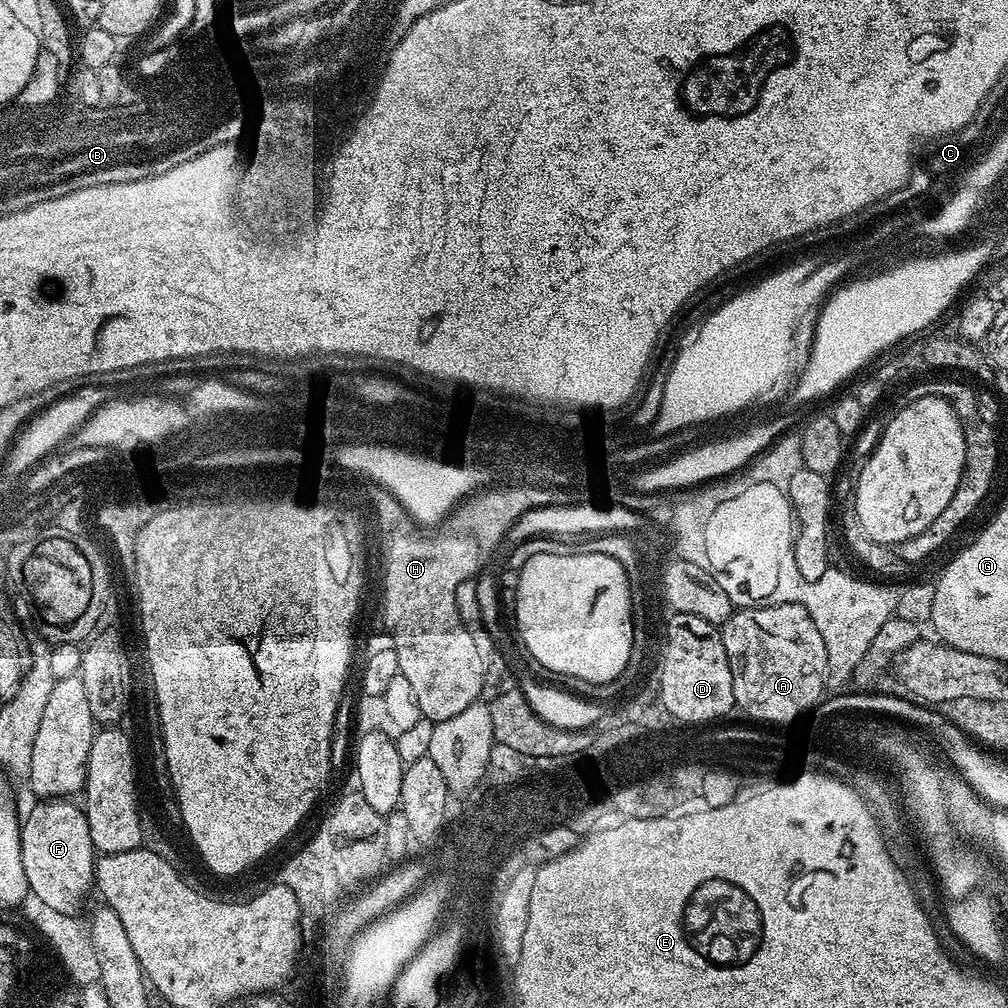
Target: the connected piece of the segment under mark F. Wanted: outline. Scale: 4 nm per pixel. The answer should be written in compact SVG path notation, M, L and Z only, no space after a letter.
M44 798L28 812L28 817L23 817L20 825L20 841L22 842L22 866L26 874L28 891L55 910L63 914L76 916L79 908L83 906L84 899L94 888L96 878L96 862L98 853L92 845L90 838L90 822L86 818L83 807L68 798Z

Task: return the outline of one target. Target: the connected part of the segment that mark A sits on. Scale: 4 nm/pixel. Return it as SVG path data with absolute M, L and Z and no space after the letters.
M775 604L774 606L753 606L733 611L732 617L720 628L722 646L726 646L726 658L730 662L734 695L739 696L741 705L750 714L750 721L757 716L773 720L787 720L793 717L799 721L807 708L815 709L825 695L828 675L826 642L818 634L818 626L810 614L797 604Z

